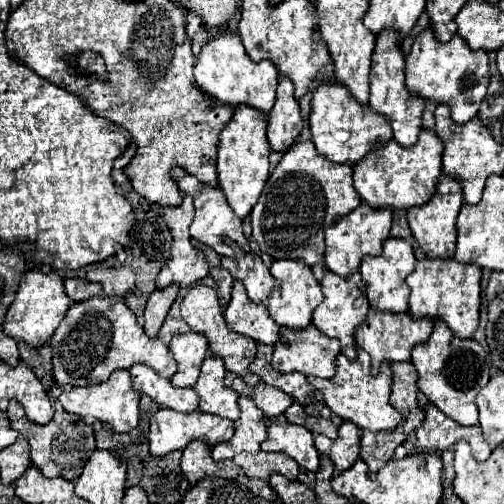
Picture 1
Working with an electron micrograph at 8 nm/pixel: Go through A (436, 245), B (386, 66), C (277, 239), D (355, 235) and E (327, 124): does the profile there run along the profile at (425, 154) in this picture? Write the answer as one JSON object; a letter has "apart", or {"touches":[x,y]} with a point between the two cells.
{"A":{"touches":[431,197]},"B":{"touches":[411,145]},"C":{"touches":[353,186]},"D":{"touches":[374,208]},"E":{"touches":[371,153]}}

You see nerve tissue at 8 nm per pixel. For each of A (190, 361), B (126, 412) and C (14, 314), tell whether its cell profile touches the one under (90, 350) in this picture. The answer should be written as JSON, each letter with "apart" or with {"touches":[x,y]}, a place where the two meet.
{"A":{"touches":[174,361]},"B":{"touches":[99,382]},"C":{"touches":[60,322]}}

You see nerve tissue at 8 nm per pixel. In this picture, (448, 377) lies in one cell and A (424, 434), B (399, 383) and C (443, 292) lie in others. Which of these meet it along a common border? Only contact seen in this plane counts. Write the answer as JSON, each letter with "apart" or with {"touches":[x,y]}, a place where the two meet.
{"A":{"touches":[451,417]},"B":{"touches":[416,373]},"C":{"touches":[450,330]}}

